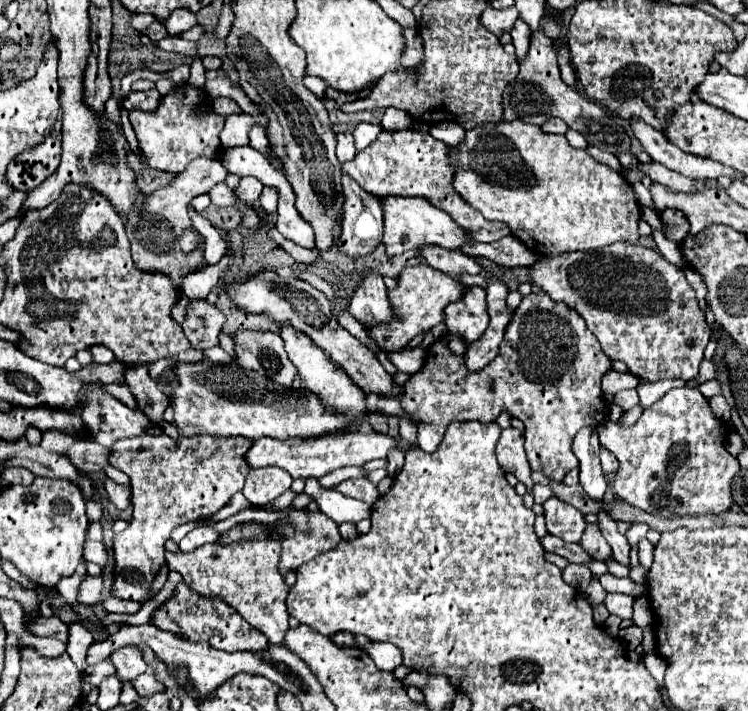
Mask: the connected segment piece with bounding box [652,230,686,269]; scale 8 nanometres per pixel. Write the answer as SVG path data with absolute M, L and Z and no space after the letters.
M654 230L652 237L663 257L679 269L683 269L686 262L681 254L679 244L668 240L661 230Z

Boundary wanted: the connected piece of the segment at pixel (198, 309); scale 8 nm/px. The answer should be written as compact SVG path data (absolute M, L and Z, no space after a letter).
M190 299L182 329L194 349L204 351L218 345L218 335L226 317L206 299Z

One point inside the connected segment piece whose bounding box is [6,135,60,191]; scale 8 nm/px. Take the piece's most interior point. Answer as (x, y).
(28, 169)

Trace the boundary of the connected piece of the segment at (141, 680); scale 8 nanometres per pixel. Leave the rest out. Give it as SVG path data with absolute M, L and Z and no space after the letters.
M142 673L142 675L138 675L134 681L132 681L132 687L140 693L140 695L154 695L154 693L158 693L158 691L164 691L164 687L154 679L154 675L152 673Z

